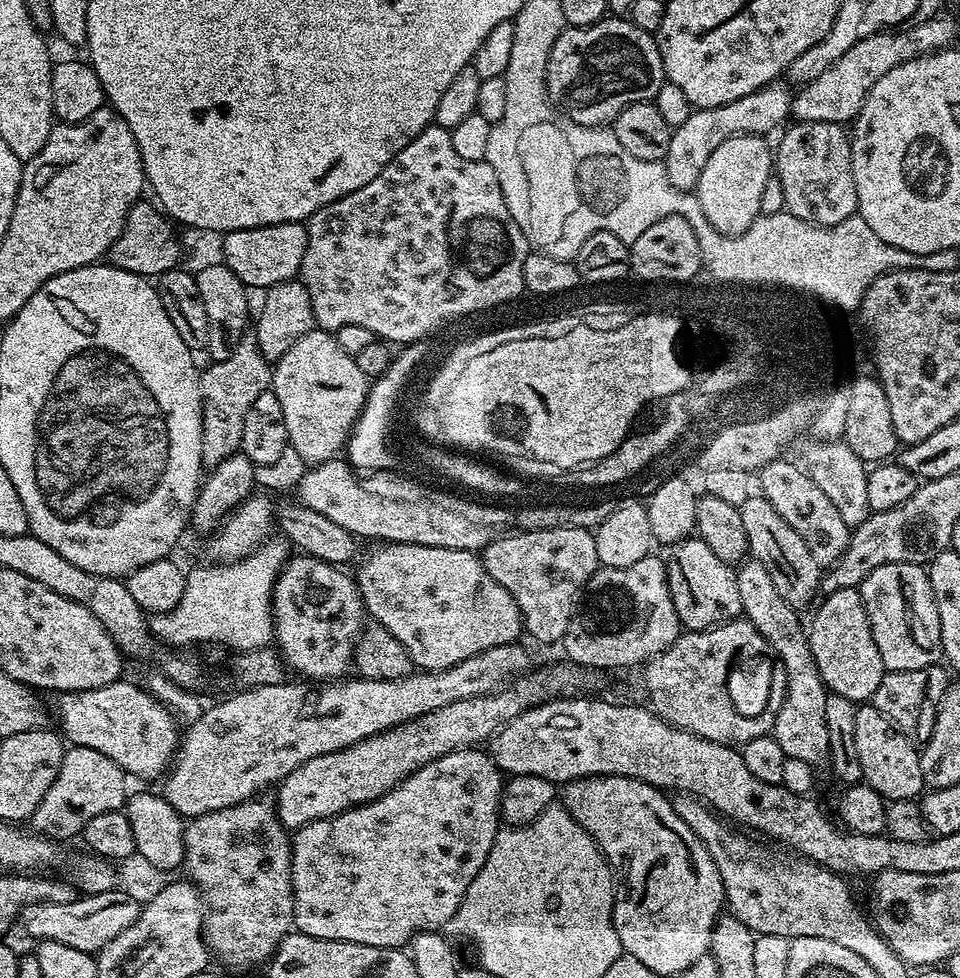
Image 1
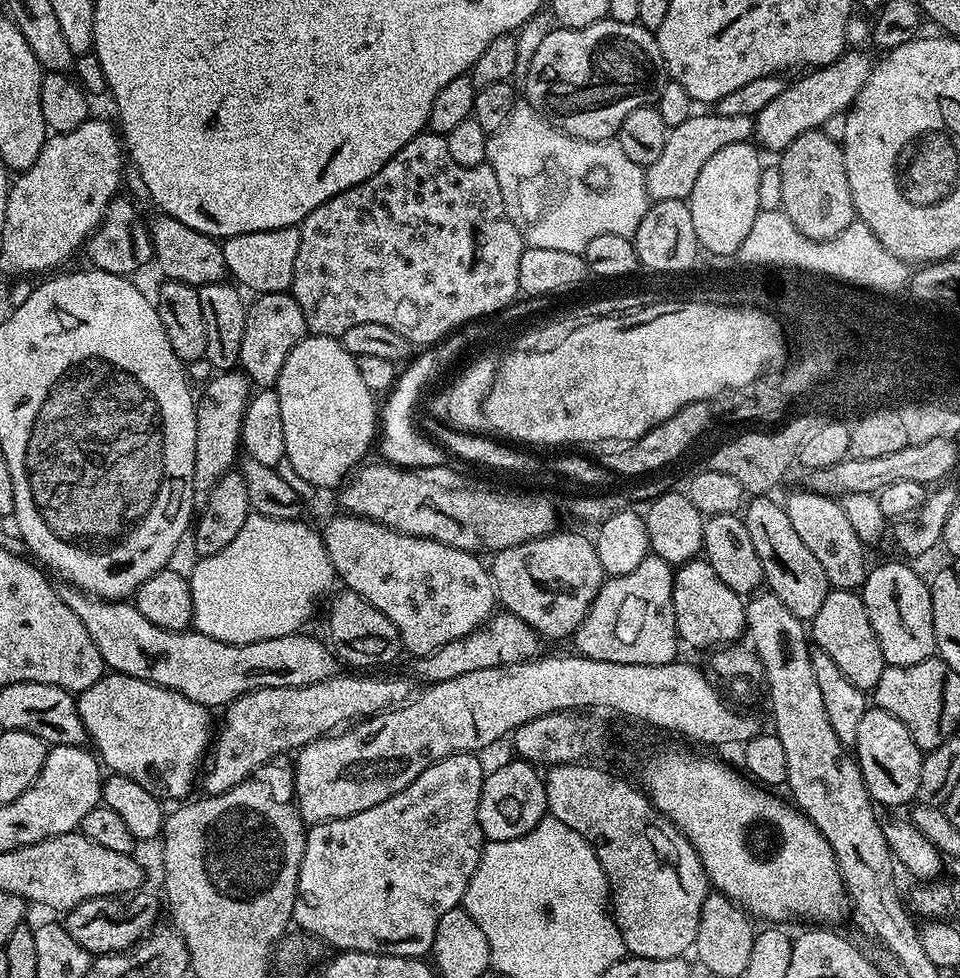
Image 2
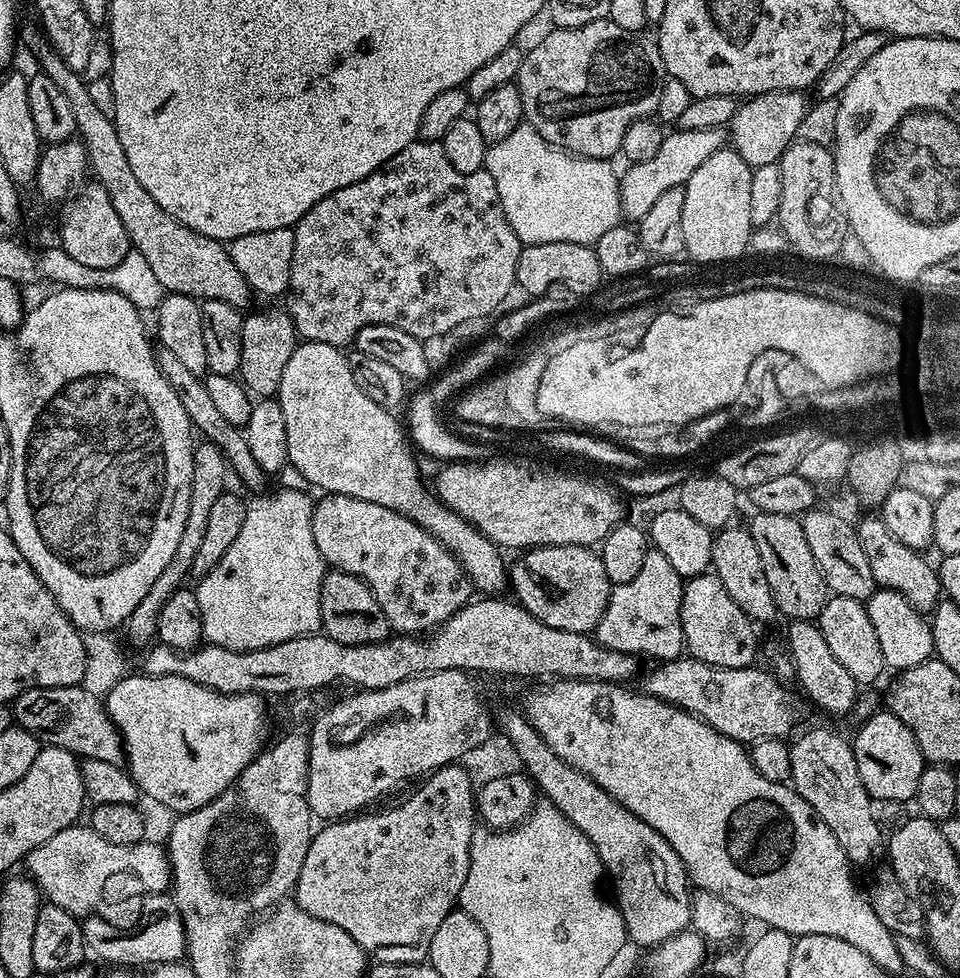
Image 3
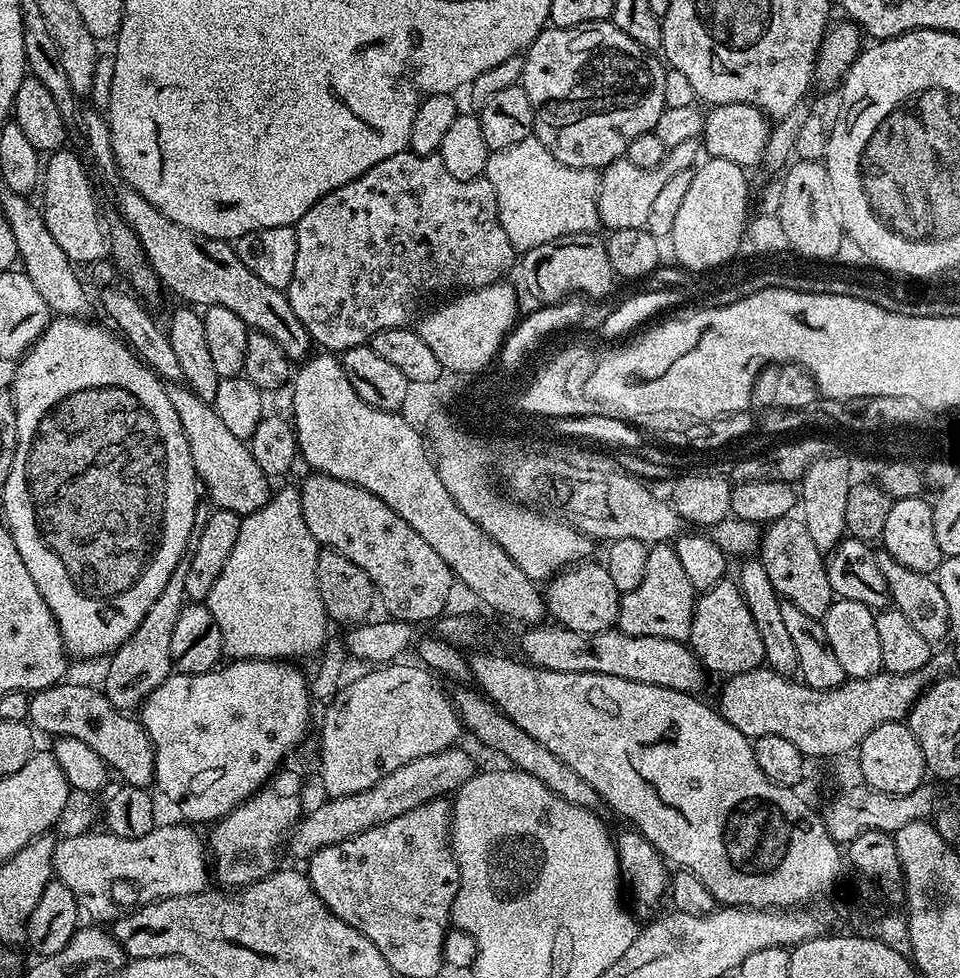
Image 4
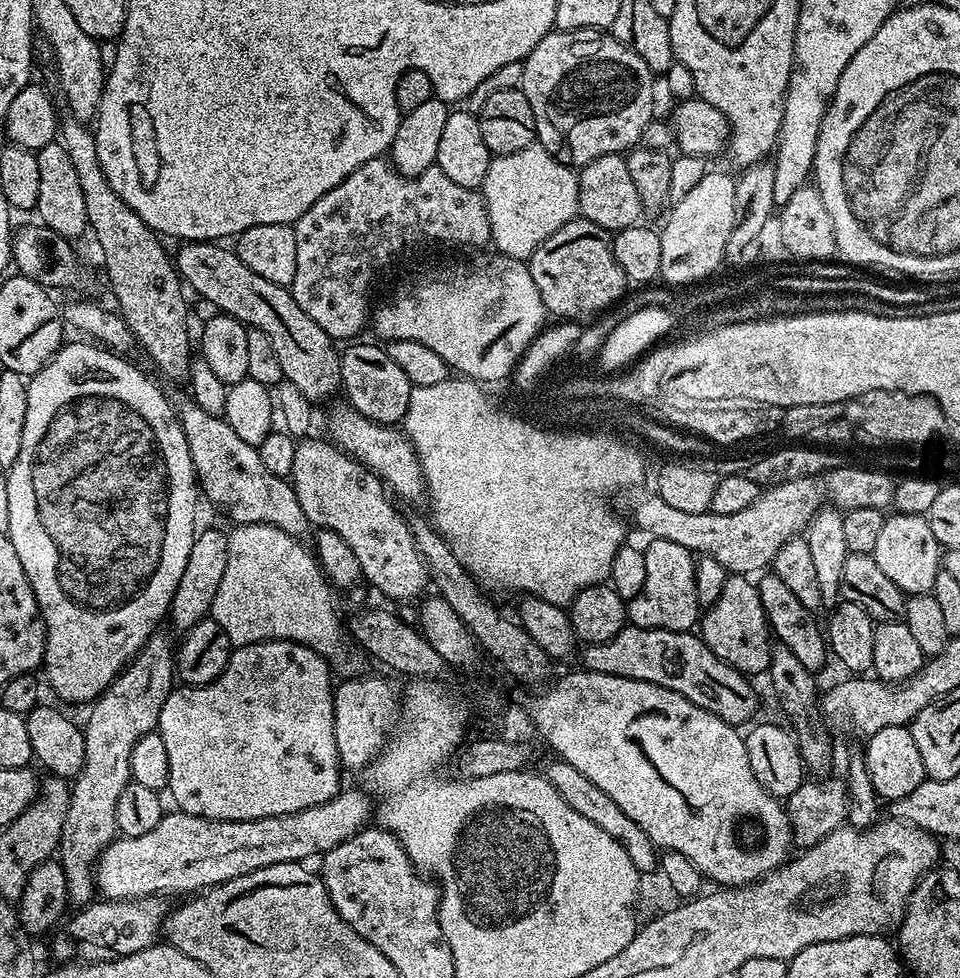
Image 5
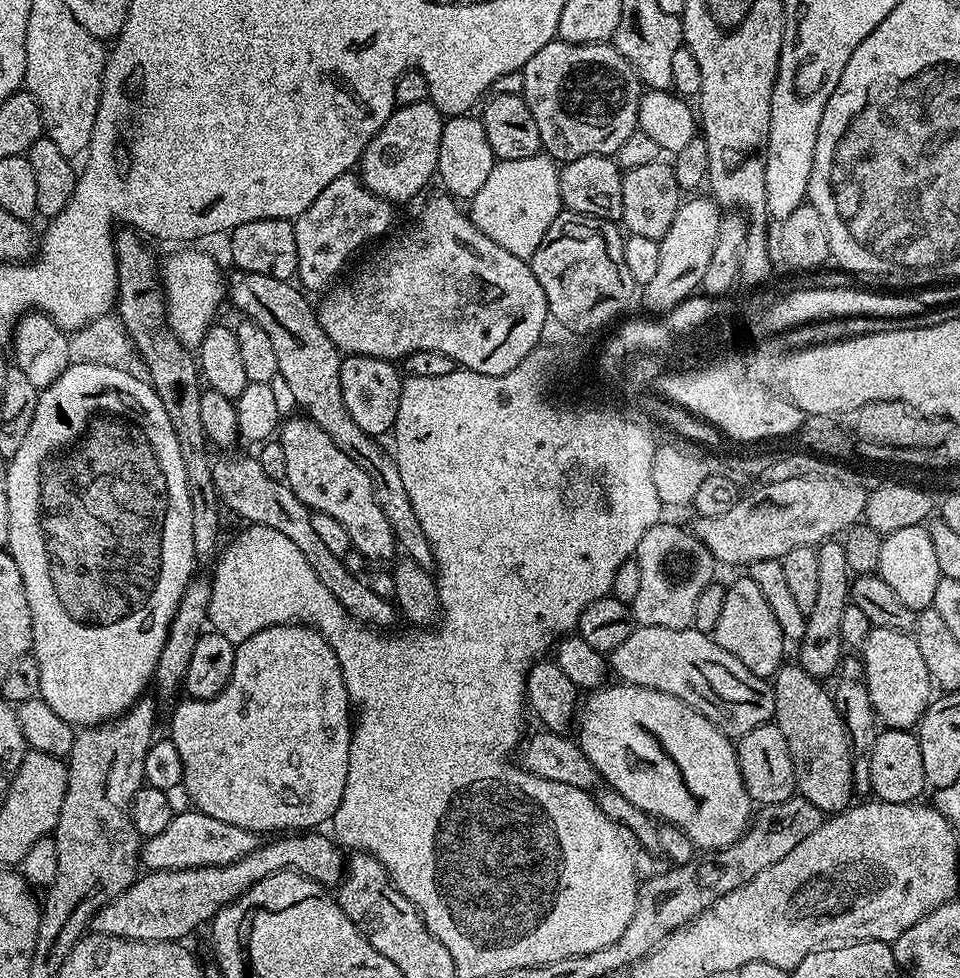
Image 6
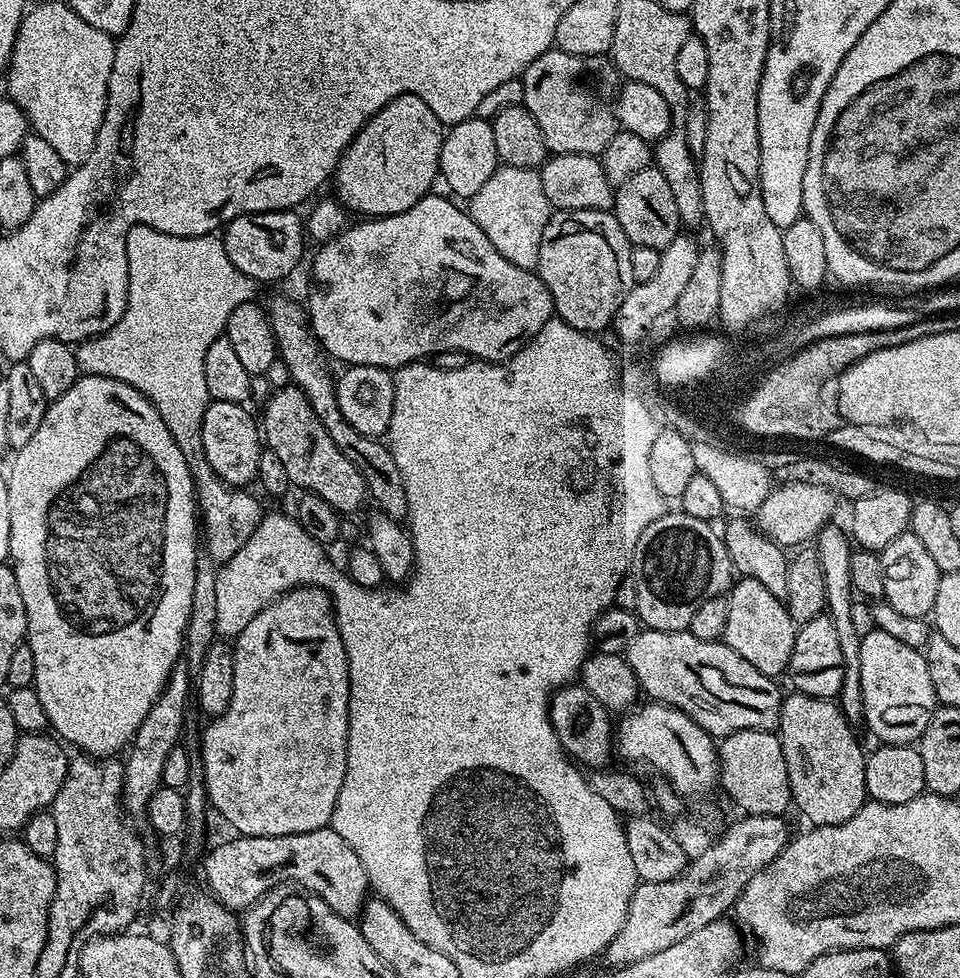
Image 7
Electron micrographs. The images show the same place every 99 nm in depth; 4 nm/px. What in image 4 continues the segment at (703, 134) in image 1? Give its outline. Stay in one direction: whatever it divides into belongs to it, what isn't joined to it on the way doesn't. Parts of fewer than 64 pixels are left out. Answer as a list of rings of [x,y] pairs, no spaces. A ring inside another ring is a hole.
[[[696,140],[681,142],[680,145],[667,149],[663,162],[653,168],[634,166],[634,162],[626,158],[607,164],[599,173],[600,189],[596,195],[601,225],[608,230],[634,230],[644,227],[646,218],[650,218],[654,201],[657,200],[658,193],[662,191],[662,185],[670,178],[674,178],[674,174],[687,172],[697,163],[696,148],[698,152]]]

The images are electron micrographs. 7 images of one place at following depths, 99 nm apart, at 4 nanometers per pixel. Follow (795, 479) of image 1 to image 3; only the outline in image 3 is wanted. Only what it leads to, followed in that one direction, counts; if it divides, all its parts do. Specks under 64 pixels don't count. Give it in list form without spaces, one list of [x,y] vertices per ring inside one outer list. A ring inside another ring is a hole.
[[[817,506],[812,511],[803,513],[802,523],[806,542],[814,554],[814,562],[818,562],[822,570],[829,593],[867,602],[878,585],[874,573],[870,571],[870,561],[862,551],[862,542],[858,542],[853,521],[843,520],[838,513],[827,512],[823,506]]]

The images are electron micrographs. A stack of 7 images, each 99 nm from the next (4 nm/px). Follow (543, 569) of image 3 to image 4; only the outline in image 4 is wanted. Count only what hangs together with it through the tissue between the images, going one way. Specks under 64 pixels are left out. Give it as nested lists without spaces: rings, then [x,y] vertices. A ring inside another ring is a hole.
[[[577,562],[551,577],[543,589],[544,603],[549,617],[553,616],[555,623],[562,628],[569,628],[582,634],[598,634],[599,632],[610,632],[617,627],[616,619],[620,609],[620,597],[622,593],[618,586],[614,586],[614,581],[610,574],[604,569],[603,563]]]

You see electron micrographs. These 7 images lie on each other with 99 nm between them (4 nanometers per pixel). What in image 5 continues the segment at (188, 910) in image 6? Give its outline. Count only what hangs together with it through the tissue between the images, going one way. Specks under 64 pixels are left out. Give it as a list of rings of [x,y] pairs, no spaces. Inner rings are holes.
[[[143,896],[137,900],[96,898],[67,917],[64,932],[70,939],[81,940],[92,948],[109,948],[112,951],[109,953],[116,956],[138,954],[138,950],[146,950],[157,943],[170,911],[166,901],[158,896]]]

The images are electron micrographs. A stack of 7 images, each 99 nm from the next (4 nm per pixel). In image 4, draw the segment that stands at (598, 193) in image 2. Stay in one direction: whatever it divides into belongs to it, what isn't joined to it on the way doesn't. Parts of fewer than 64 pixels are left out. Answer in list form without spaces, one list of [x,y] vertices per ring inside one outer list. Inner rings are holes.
[[[535,135],[527,136],[515,146],[506,146],[506,150],[491,153],[488,165],[484,167],[484,176],[490,186],[494,186],[502,230],[506,230],[506,238],[510,238],[517,253],[523,254],[534,246],[542,246],[563,236],[583,232],[592,234],[601,227],[596,205],[596,195],[600,189],[597,173],[591,168],[571,168],[558,162],[558,158],[554,158],[554,154],[550,154],[550,150],[546,150],[546,146],[542,146],[542,142],[537,140]]]

